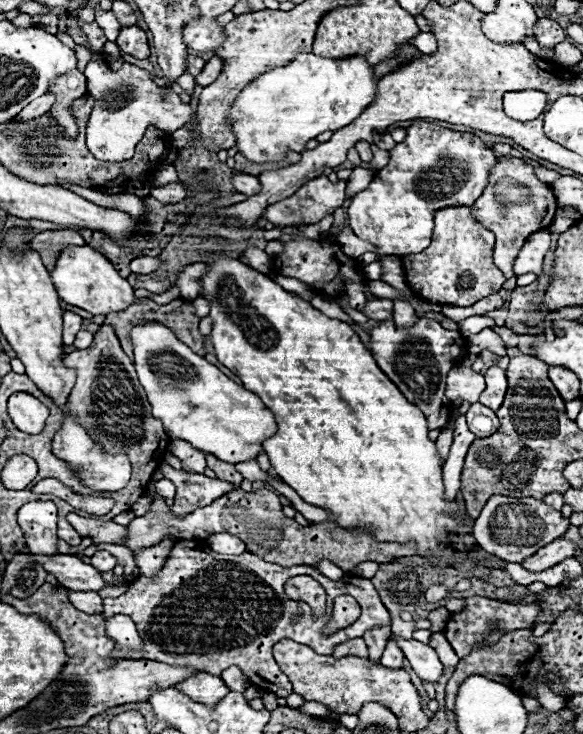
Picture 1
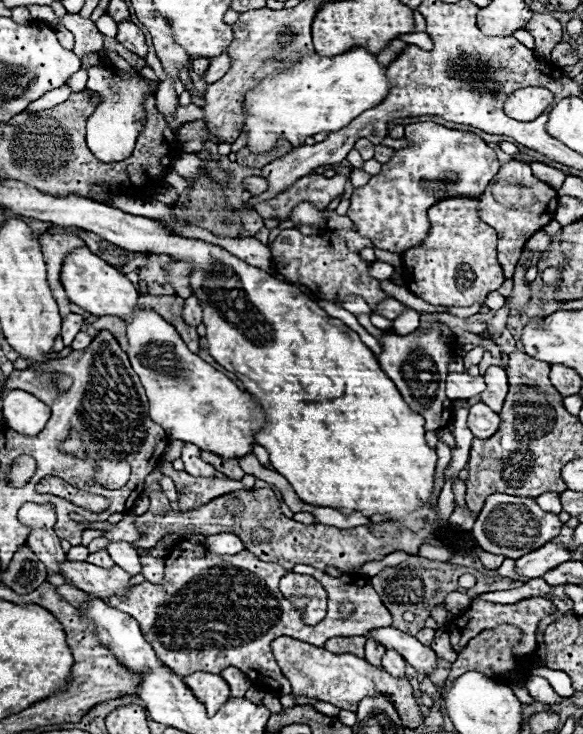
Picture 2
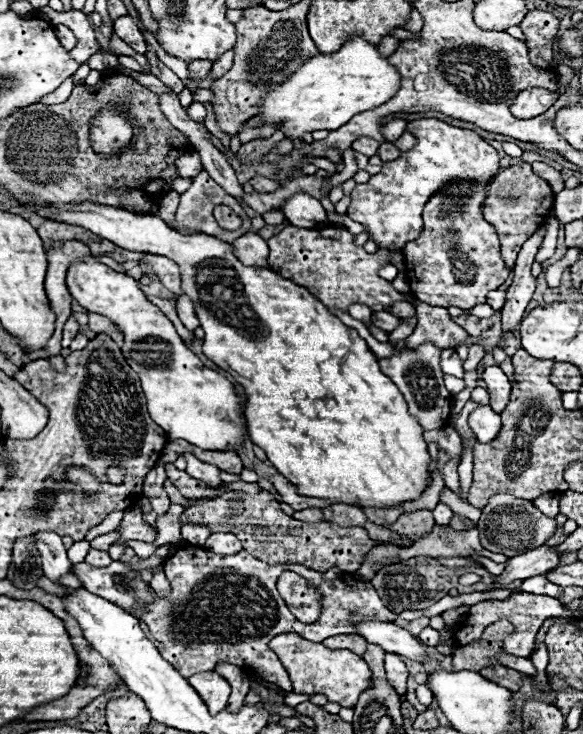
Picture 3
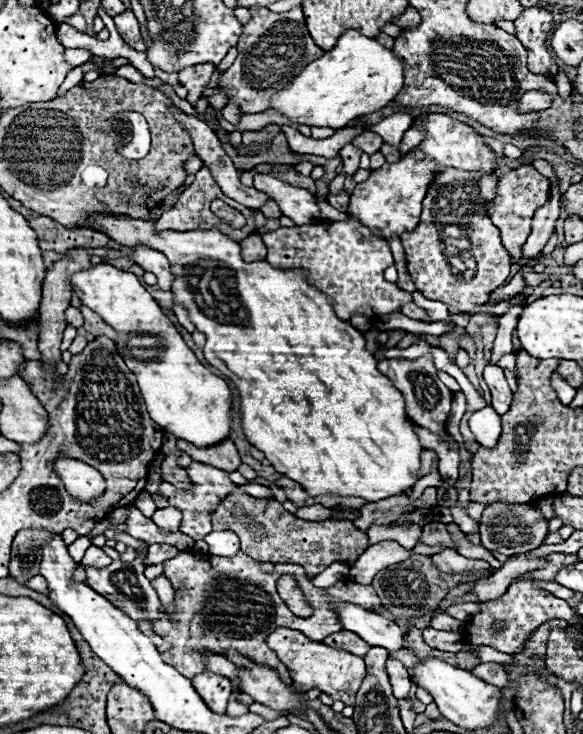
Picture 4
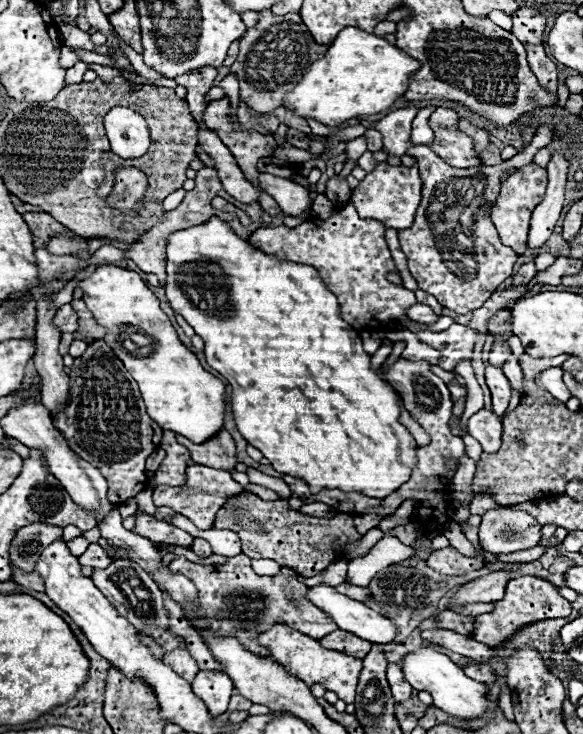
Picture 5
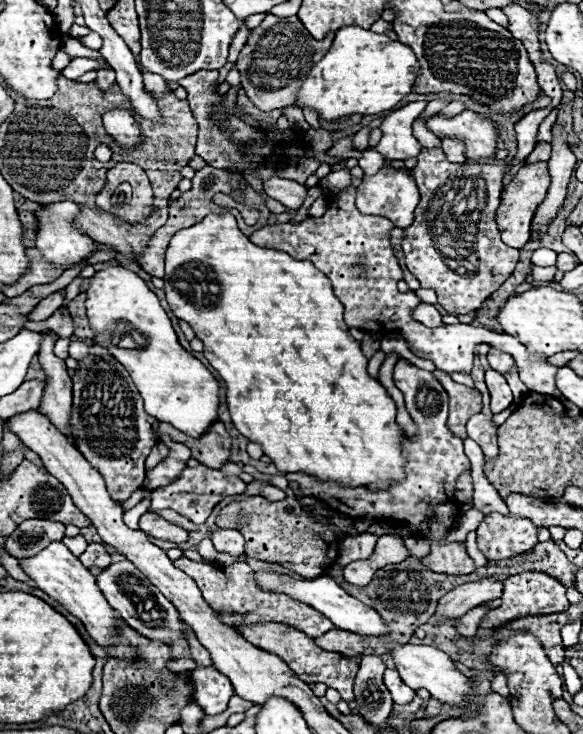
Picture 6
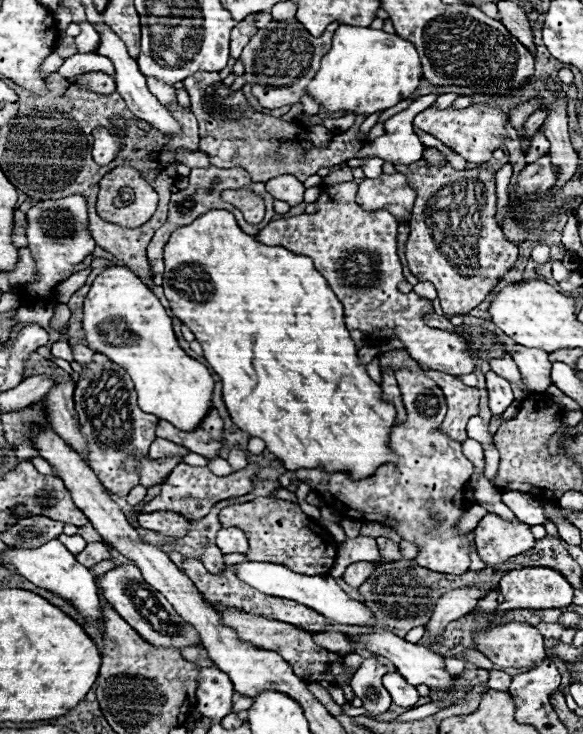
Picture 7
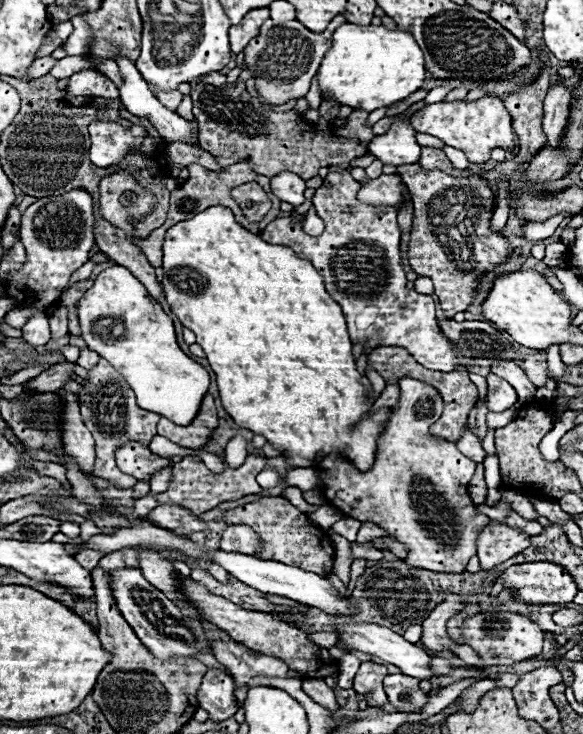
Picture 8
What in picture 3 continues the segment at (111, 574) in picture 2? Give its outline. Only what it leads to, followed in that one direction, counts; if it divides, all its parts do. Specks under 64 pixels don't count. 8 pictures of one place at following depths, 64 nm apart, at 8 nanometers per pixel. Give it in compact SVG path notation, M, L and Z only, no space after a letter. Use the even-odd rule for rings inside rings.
M80 562L72 564L72 574L78 576L86 590L92 590L92 594L98 594L122 608L138 606L134 598L152 600L152 596L148 596L148 584L138 578L140 572L122 562L112 562L106 568Z

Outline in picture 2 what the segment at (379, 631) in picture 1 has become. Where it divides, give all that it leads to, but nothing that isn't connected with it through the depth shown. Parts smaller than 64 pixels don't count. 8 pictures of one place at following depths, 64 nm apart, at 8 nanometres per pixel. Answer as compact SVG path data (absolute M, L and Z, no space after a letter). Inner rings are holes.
M366 636L366 660L368 662L372 662L374 666L380 666L384 652L386 652L386 648L380 642L376 642L372 636Z

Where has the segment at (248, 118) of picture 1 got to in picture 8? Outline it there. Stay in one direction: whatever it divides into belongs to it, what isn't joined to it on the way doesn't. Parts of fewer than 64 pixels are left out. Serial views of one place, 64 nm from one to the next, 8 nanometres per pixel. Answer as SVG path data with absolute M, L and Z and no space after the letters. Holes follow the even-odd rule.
M338 26L332 36L332 48L318 70L320 94L330 94L340 106L374 112L396 104L416 92L424 78L424 56L410 32L386 30L384 26Z

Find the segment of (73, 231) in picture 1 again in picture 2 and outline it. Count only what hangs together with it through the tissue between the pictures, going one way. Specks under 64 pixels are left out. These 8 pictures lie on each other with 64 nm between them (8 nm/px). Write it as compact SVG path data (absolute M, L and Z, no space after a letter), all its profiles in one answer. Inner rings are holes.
M40 234L40 250L44 254L44 260L48 264L48 282L50 282L50 288L52 288L52 294L58 302L58 308L60 308L60 316L68 316L70 314L70 308L68 308L68 298L58 282L58 276L60 276L60 266L68 254L68 250L72 248L80 248L85 246L84 241L78 236L72 236L72 234Z

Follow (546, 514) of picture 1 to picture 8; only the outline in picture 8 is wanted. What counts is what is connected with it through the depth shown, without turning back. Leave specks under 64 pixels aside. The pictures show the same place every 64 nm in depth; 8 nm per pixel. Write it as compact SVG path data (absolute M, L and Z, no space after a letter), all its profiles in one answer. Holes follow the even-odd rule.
M490 520L478 538L478 558L482 570L490 570L530 546L530 536L508 524Z

